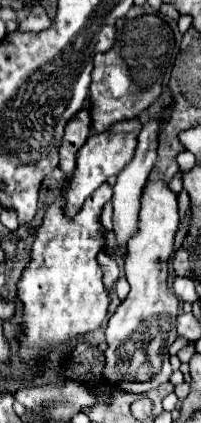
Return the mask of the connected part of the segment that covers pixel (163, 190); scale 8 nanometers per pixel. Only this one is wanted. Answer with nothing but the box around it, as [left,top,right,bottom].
[105,179,181,393]

